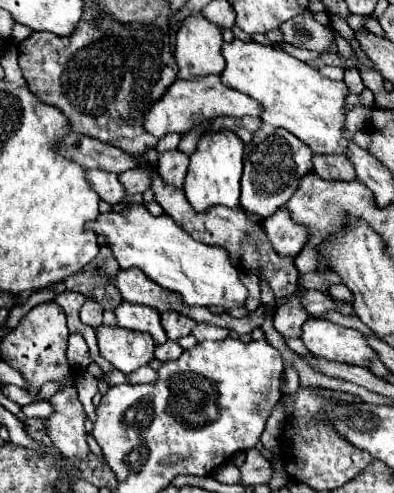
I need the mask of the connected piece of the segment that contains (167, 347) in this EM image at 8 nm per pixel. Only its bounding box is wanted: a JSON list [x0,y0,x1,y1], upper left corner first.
[155,340,183,362]

